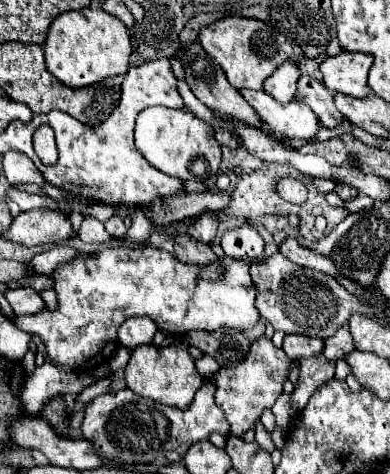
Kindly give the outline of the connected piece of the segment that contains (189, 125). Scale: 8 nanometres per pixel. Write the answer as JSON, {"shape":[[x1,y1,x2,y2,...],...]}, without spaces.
{"shape":[[149,107,141,111,135,125,135,145,153,167,181,181,207,181,217,175,221,165,221,147,215,141,214,128,183,109]]}

